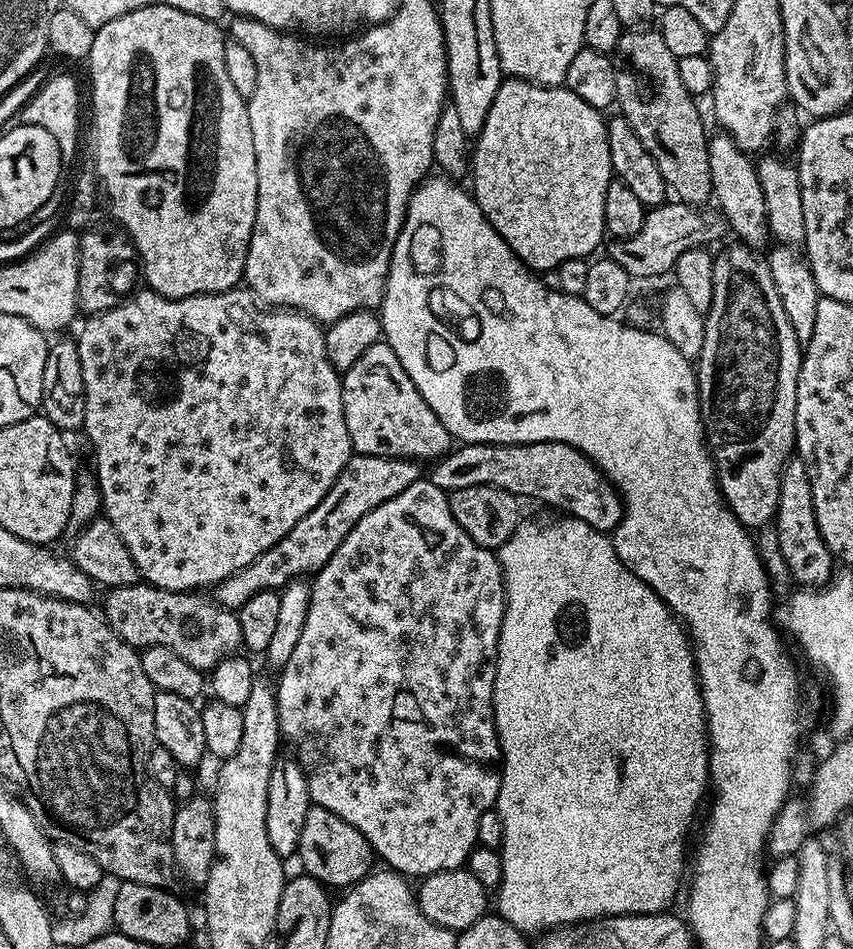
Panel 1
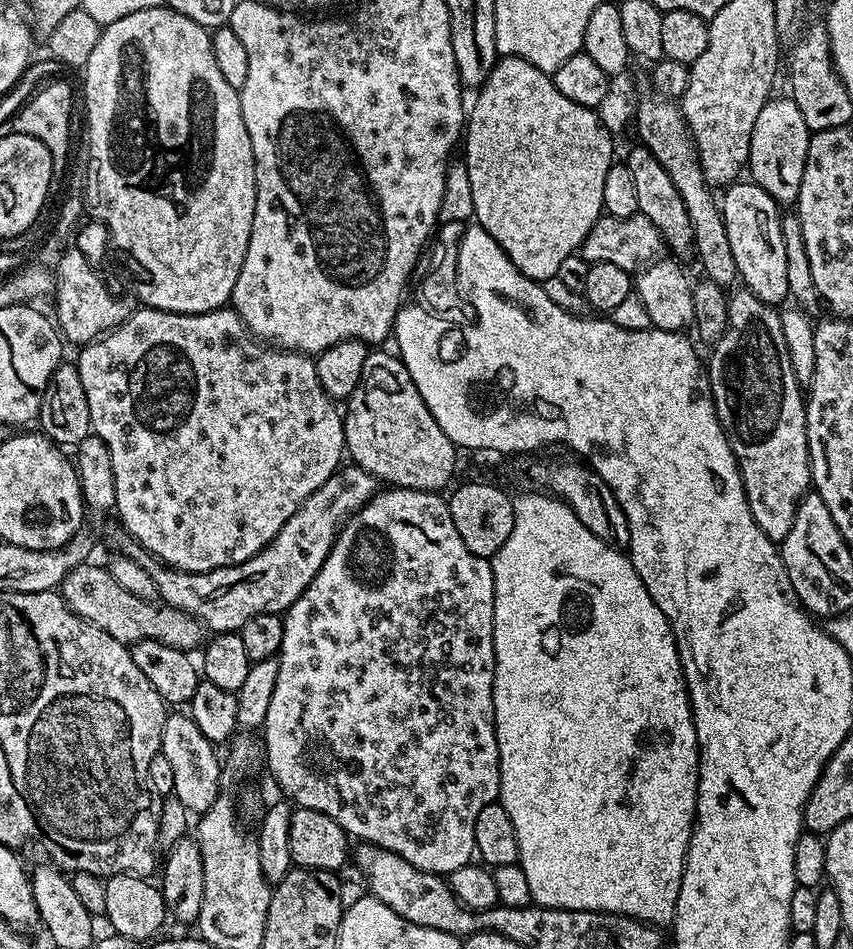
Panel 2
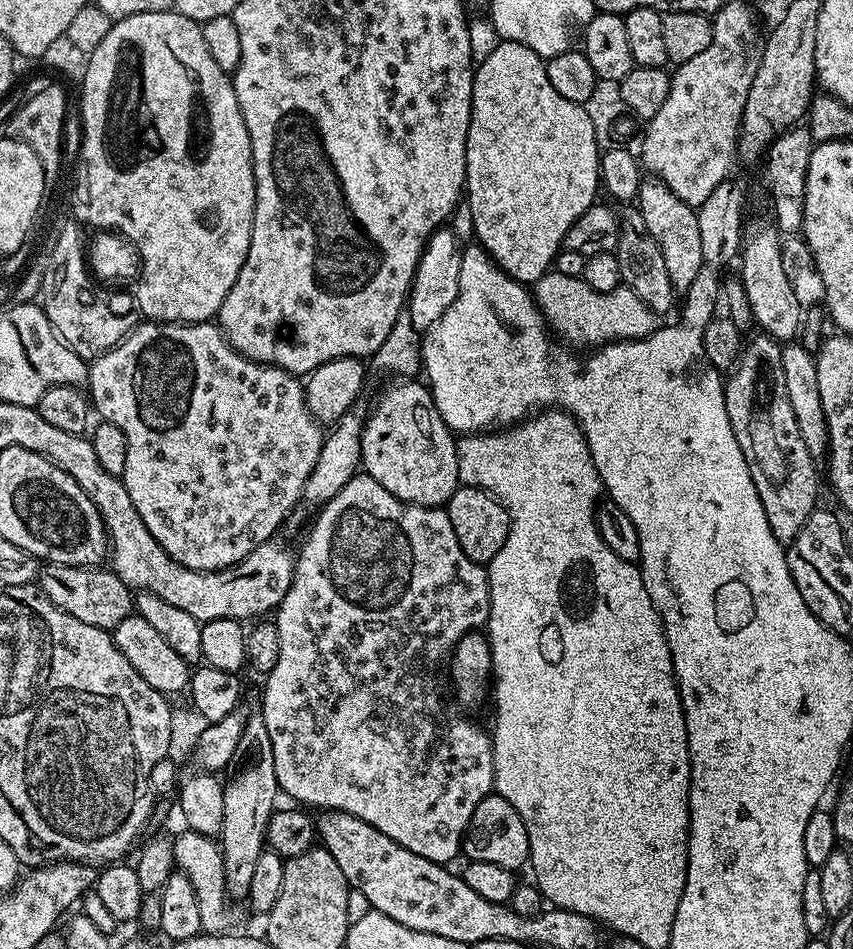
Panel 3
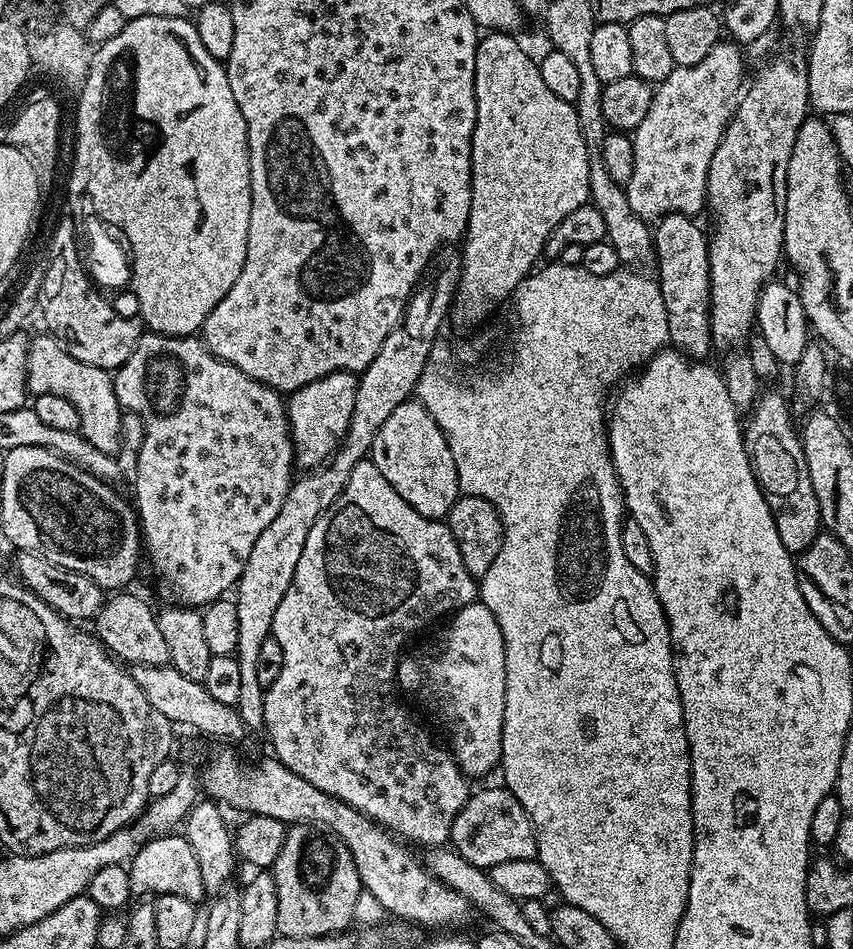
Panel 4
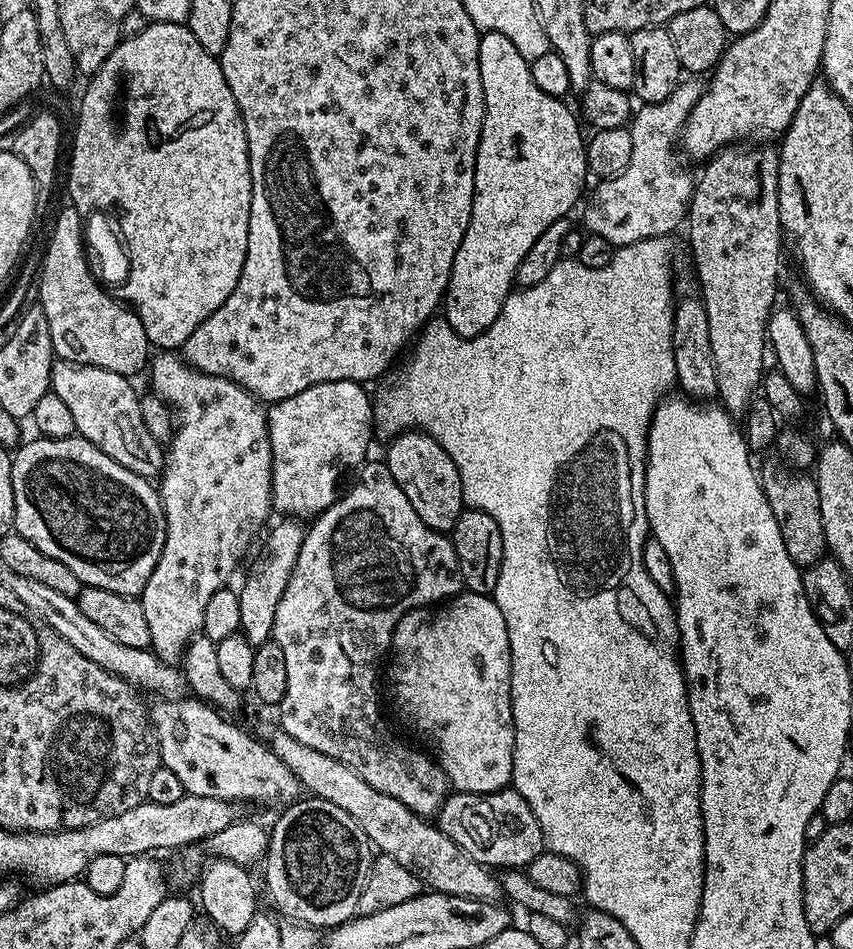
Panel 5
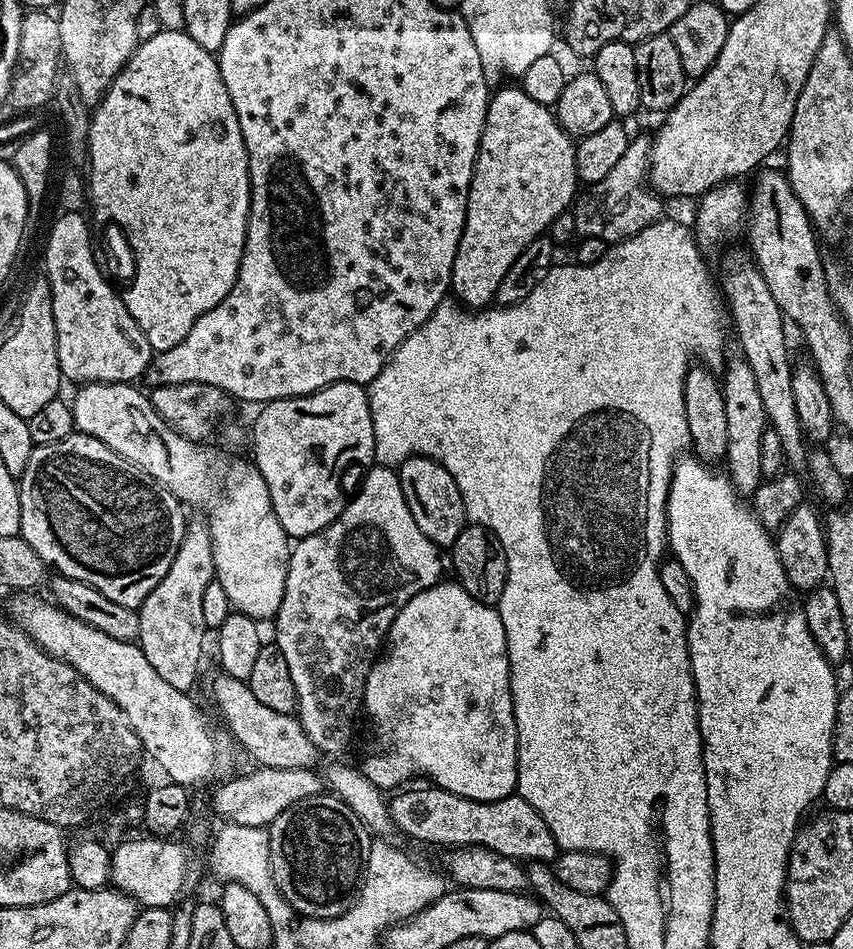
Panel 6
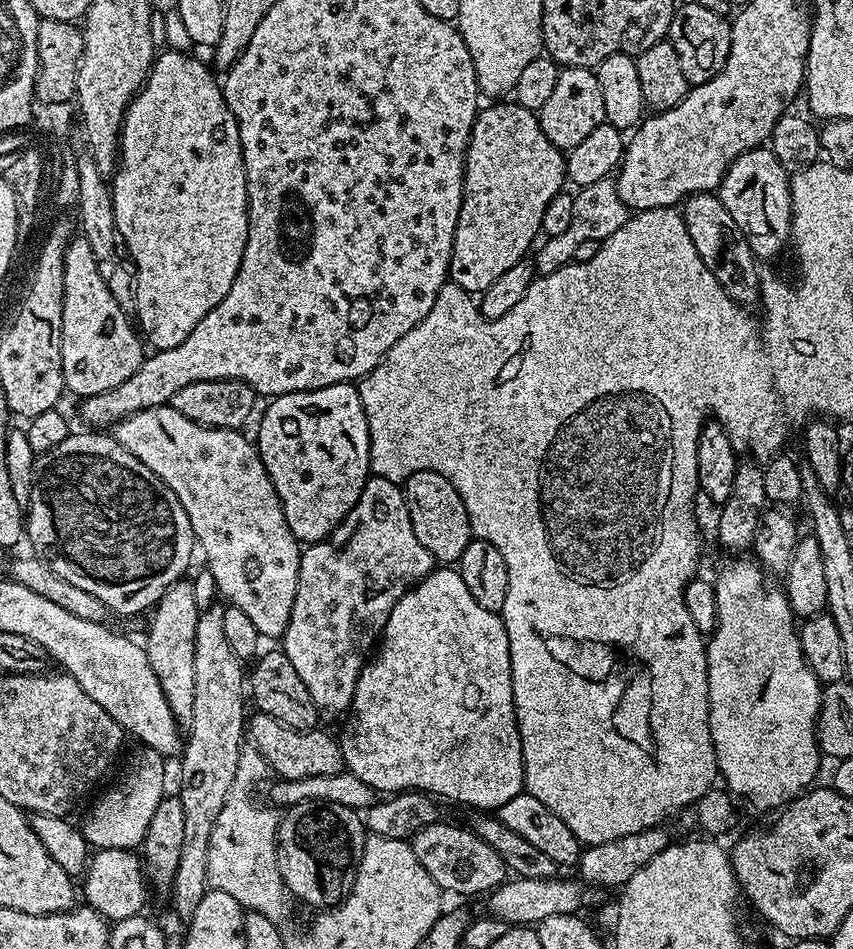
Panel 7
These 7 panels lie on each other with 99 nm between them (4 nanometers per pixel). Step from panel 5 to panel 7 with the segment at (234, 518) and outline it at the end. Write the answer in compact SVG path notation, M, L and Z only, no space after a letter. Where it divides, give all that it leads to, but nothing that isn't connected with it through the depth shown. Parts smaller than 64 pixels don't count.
M181 578L176 581L172 587L166 590L166 594L162 594L162 598L151 609L150 617L152 621L148 624L148 641L143 641L142 647L146 655L148 655L148 661L150 662L150 670L154 670L154 678L158 678L158 686L162 686L162 694L166 694L166 702L170 706L170 710L174 714L174 718L178 722L188 722L191 718L191 714L194 709L194 640L195 640L195 627L199 622L200 611L198 606L194 606L194 594L192 593L192 585L187 579Z

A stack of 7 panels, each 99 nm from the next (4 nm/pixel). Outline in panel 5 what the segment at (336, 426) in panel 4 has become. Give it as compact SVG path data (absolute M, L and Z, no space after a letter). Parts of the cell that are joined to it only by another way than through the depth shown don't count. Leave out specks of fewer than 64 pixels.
M331 380L330 382L322 382L318 386L310 386L306 390L302 390L302 394L294 394L285 400L277 400L267 409L268 413L268 437L270 438L270 450L272 451L272 507L279 515L284 518L315 518L320 513L325 512L334 501L338 498L340 488L340 475L347 468L352 470L359 469L360 465L365 463L368 452L368 443L374 440L374 425L372 423L372 405L373 401L368 400L368 392L363 383L355 380Z

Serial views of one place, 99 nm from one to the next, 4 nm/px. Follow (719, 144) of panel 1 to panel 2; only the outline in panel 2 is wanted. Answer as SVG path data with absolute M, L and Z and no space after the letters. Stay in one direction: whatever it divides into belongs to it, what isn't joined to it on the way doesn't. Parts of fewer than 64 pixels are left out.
M733 182L723 189L723 198L719 201L720 213L724 217L726 235L730 240L731 253L737 262L739 279L743 287L750 289L762 302L773 306L780 306L789 299L788 279L786 278L786 242L782 242L782 226L780 218L782 215L781 205L777 204L762 186L751 182Z

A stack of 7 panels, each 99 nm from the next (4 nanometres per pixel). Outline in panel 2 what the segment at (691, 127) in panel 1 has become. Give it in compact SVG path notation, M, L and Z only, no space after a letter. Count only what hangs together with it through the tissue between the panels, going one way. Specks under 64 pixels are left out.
M659 94L639 97L635 113L634 124L638 126L639 140L662 163L663 168L670 175L678 194L682 196L690 216L695 255L698 254L703 275L722 289L733 287L739 279L737 262L731 253L730 240L726 235L724 217L716 198L713 198L711 187L701 170L700 158L696 144L689 134L688 124L679 110L679 105L668 97Z

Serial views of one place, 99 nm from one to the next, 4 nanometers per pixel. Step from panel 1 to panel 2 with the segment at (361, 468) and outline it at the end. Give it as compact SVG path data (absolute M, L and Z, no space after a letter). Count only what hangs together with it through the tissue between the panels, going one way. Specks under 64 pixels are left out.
M355 466L341 467L325 484L318 486L306 502L302 502L286 526L278 530L276 537L258 555L241 564L229 564L209 572L193 572L180 566L163 564L120 526L113 530L112 540L119 555L134 558L134 562L150 574L163 603L190 614L213 633L239 632L240 627L258 614L283 614L288 611L288 607L304 593L306 586L310 586L318 570L322 570L322 562L326 562L336 533L344 521L363 504L369 504L377 491L375 476Z

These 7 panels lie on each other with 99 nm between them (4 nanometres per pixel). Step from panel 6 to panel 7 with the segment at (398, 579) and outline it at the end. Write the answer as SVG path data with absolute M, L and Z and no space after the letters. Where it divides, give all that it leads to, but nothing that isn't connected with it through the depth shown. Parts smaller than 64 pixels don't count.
M372 476L365 482L350 514L346 514L344 521L327 538L309 544L301 551L294 610L290 610L290 622L282 637L282 650L286 658L290 658L294 670L298 670L298 678L306 682L306 690L310 690L310 698L314 698L317 713L336 716L351 709L356 679L374 645L381 639L390 610L394 610L402 594L430 575L433 567L432 555L414 534L403 487L381 476Z

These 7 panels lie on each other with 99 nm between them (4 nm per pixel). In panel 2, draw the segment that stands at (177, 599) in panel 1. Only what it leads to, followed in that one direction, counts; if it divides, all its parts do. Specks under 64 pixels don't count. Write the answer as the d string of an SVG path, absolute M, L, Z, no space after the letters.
M85 562L70 570L70 574L66 574L58 589L67 602L68 609L81 620L106 630L110 638L118 638L118 642L129 646L138 643L139 640L153 640L191 653L192 648L199 649L205 643L206 629L199 620L182 610L170 607L169 604L134 598L130 590L114 582L103 563L92 563Z

